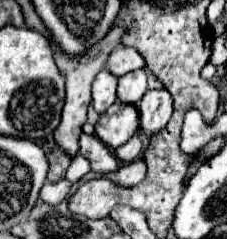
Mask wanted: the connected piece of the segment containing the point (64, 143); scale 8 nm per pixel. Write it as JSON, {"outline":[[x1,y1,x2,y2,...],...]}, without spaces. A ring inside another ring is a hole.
{"outline":[[113,27,107,37,103,41,99,41,93,49,89,49,85,55,81,55,79,59,71,59,67,57,65,53,57,51,55,53,55,61,57,61,57,67,61,69,61,75,65,77,65,91,67,91,67,97,65,97,65,107,63,107,63,113,61,113,61,125,55,129,55,143,57,147,69,155,71,159,79,153,79,135,81,135,81,127,83,123,87,121,87,107,91,103,91,83,95,79,95,75,105,69,107,65,107,57,109,53,121,45,121,37,127,33,125,27]]}

